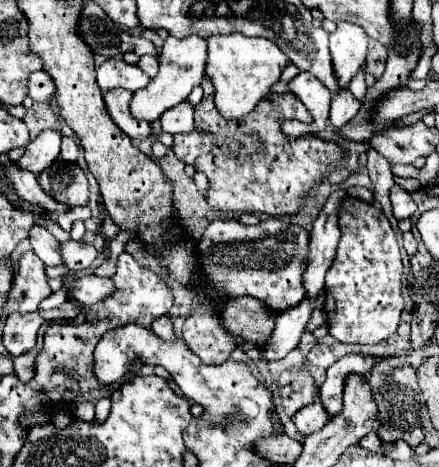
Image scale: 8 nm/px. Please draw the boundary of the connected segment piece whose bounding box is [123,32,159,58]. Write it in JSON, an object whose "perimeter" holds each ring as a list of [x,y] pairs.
{"perimeter":[[[127,32],[127,38],[123,38],[123,50],[125,50],[125,52],[135,52],[135,54],[139,54],[139,56],[151,54],[151,56],[159,58],[155,46],[153,46],[147,38],[143,38],[143,36],[133,36],[133,34],[129,34],[129,32]]]}

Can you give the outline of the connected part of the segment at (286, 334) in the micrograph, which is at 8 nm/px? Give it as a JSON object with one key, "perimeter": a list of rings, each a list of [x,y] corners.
{"perimeter":[[[321,294],[315,302],[303,300],[299,306],[293,306],[291,310],[283,310],[275,318],[275,330],[271,332],[271,338],[267,338],[261,354],[265,360],[281,360],[285,358],[297,344],[303,334],[303,328],[315,308],[321,308],[325,300],[325,294]]]}

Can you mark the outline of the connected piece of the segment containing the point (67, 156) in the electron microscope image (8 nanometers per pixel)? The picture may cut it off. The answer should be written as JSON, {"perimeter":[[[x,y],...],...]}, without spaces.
{"perimeter":[[[63,138],[63,144],[61,144],[61,154],[59,154],[59,158],[61,160],[65,160],[65,162],[75,162],[77,160],[77,156],[79,156],[79,146],[77,146],[77,142],[73,140],[73,138]]]}

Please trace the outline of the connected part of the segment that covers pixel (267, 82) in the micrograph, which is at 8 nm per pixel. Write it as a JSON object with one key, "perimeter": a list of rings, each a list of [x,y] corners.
{"perimeter":[[[239,32],[207,38],[205,74],[213,80],[217,110],[227,120],[247,116],[267,94],[271,94],[271,86],[279,82],[285,66],[287,56],[279,50],[277,44],[267,38],[249,38]]]}

